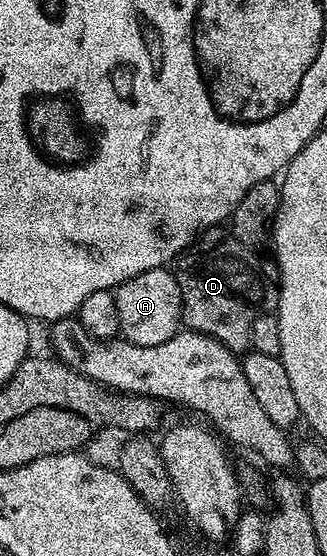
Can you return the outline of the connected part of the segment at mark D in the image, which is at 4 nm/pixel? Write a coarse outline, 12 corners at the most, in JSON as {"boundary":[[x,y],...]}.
{"boundary":[[232,231],[201,233],[175,261],[181,318],[234,354],[270,303]]}

